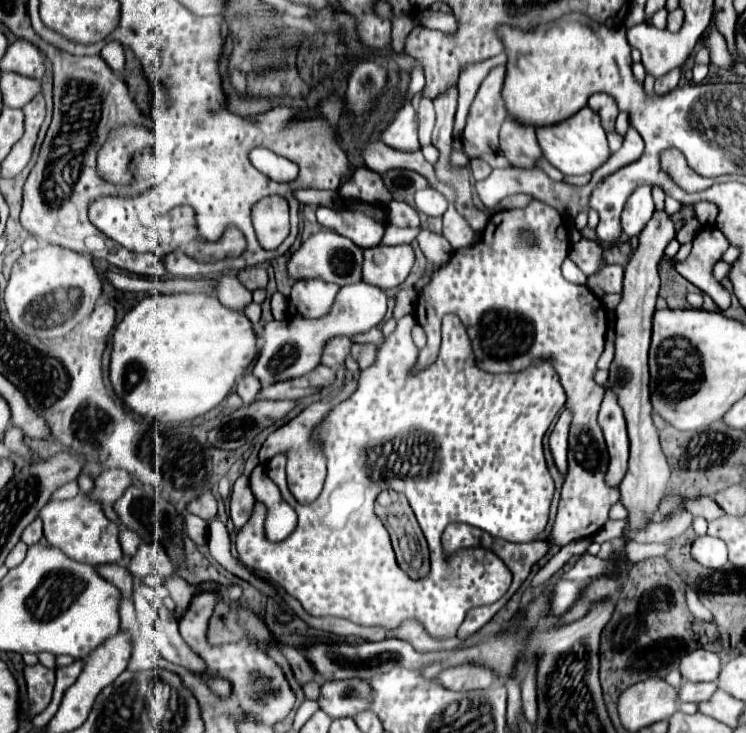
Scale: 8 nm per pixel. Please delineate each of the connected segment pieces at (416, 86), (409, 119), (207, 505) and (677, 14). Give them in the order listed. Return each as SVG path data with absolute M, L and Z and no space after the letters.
M415 63L415 69L413 69L413 75L411 75L411 89L409 89L409 95L413 93L419 93L425 85L425 75L423 75L423 69L419 63Z
M405 103L403 109L395 115L395 119L389 123L389 127L385 129L381 139L383 139L383 143L387 143L393 149L401 149L401 151L419 149L417 113L409 103Z
M205 493L205 495L197 497L195 501L191 501L187 505L187 511L205 519L205 521L211 521L217 515L217 499L213 493Z
M677 7L677 9L671 11L669 17L667 17L667 29L669 29L669 31L679 31L681 25L683 25L683 9Z

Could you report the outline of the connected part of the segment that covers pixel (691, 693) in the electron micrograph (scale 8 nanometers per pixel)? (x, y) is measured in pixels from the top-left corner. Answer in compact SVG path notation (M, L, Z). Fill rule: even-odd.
M685 681L685 683L679 685L679 703L705 701L705 699L711 697L713 691L717 691L715 683L691 683L691 681Z

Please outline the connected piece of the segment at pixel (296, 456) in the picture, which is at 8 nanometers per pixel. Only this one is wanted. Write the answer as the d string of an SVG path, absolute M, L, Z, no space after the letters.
M347 383L335 397L331 403L325 403L325 401L319 401L319 403L313 403L309 405L305 411L301 411L293 421L289 421L287 425L279 427L277 431L273 431L265 443L263 443L259 454L260 464L266 464L267 460L270 460L273 455L277 453L285 453L287 455L287 483L289 483L289 489L291 493L297 497L299 503L311 503L319 497L321 489L323 489L323 483L325 483L325 475L327 475L327 463L325 463L325 457L319 449L317 443L311 441L311 433L313 433L313 427L319 425L319 421L327 415L327 411L337 405L339 401L347 399L355 389L355 383Z

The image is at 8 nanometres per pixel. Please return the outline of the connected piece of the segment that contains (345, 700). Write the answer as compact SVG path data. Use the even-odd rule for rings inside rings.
M345 679L345 681L327 681L321 687L319 705L329 717L355 717L361 711L369 709L369 701L373 701L373 689L369 689L367 679Z

